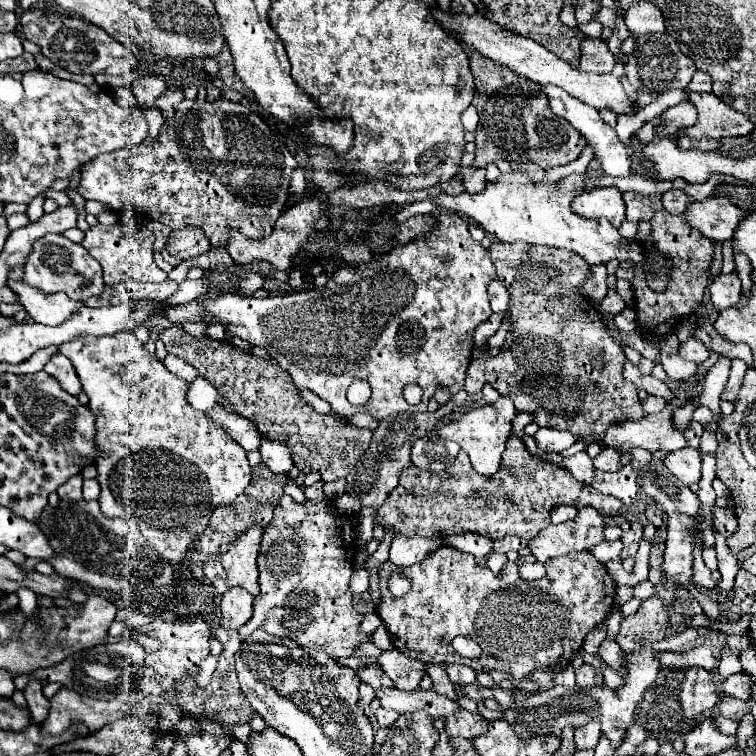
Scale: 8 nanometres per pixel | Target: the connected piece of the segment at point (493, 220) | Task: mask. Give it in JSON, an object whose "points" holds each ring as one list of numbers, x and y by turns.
{"points":[[510,171,504,173,498,181,486,181,484,191,470,195,470,193,460,193,460,195,446,195,440,193,434,197,434,203,438,205,438,209,448,209,454,213,462,213,464,217,472,219,474,223,478,223,490,237,502,241,502,243,530,243,530,245,548,245,548,247,558,247,558,249,568,249,574,251,578,255,582,255,586,259,586,263,608,263,612,259,618,261,632,261,632,263,640,263,644,259,640,245,632,239,624,239,618,235,618,229,610,227,610,223,606,223,606,219,582,219,578,215,574,215,574,211,570,211,570,203,576,195,582,193,582,181,584,181,584,173,572,173,568,177,562,177,558,181,538,181,534,183,526,171]]}

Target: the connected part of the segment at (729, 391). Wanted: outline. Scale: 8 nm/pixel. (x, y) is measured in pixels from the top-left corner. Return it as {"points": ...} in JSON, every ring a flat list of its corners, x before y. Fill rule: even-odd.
{"points":[[738,359,732,361,732,367,730,367,730,379,728,379,728,385,726,385,724,393,722,393,722,399,734,401,734,399,738,397,746,371,748,371,748,365,746,365,746,363,742,363,742,361,738,361]]}

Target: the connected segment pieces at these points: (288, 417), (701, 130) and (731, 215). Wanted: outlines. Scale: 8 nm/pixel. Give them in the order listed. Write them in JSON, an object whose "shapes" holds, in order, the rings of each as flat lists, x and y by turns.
{"shapes":[[[178,325,164,329,160,339,164,341,168,353,190,363,218,389,226,411,250,419,266,439,286,443,292,449,294,465,302,473,320,471,322,481,344,479,352,471,352,463,356,463,364,449,368,449,372,431,358,429,352,423,340,421,332,415,316,413,298,397,298,389,290,375,286,375,286,371,282,371,274,361,238,351,228,341,222,345,220,341,212,341,208,337,192,339]],[[690,93,690,101,698,109,698,121,686,129,690,139,722,139,722,137,742,137,750,135,752,121,734,111,734,107,722,103,714,93]],[[712,197,712,199,690,203,684,215,686,221,702,235,722,243,726,239,732,239,734,227,738,227,742,215,748,213,750,211,740,211,740,207,734,205,730,199]]]}

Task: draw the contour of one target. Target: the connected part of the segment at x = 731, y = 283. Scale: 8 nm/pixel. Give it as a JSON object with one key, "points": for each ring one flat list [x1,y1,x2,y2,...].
{"points":[[736,271,728,275,722,273,710,283,710,295,712,295,710,299,718,311,734,307,740,299,740,293,742,293,742,287,740,287,740,277]]}

